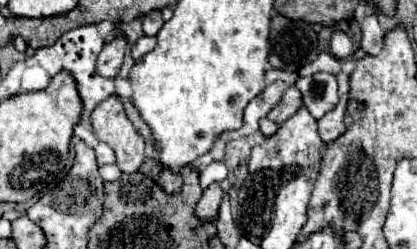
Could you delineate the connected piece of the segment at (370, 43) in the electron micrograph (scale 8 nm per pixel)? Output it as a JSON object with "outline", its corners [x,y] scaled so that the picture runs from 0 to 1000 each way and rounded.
{"outline":[[[878,64],[873,88],[868,88],[868,169],[863,169],[863,193],[887,217],[887,225],[902,225],[921,185],[921,129],[902,80],[902,64]]]}

